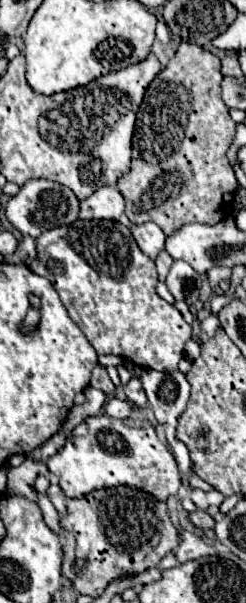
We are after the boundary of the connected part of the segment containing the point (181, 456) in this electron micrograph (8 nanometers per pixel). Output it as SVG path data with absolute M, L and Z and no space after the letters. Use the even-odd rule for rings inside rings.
M143 370L141 382L143 382L145 394L149 398L149 404L151 404L153 412L155 412L155 418L163 426L165 438L167 438L169 446L175 452L181 474L183 474L183 478L187 478L187 474L191 472L189 450L187 450L187 446L183 442L179 442L175 438L175 426L177 426L177 418L185 410L191 386L189 386L189 382L185 380L185 376L179 370L175 370L175 372Z

